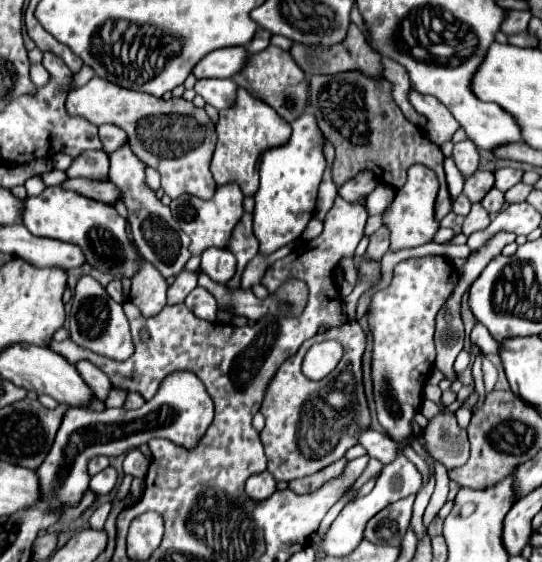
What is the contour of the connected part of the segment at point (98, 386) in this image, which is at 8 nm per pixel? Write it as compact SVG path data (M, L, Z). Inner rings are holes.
M80 361L76 363L76 369L80 373L80 377L86 381L86 385L92 389L92 393L100 399L100 401L106 401L112 385L108 381L108 377L98 369L94 367L90 361Z

